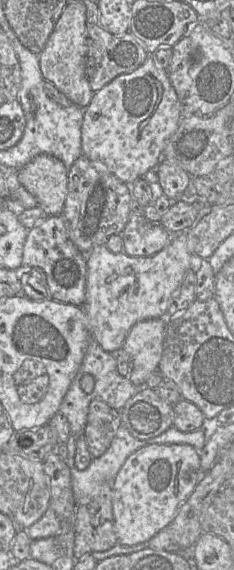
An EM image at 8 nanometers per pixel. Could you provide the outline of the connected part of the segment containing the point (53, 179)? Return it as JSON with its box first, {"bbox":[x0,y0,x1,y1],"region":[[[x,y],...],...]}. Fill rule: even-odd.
{"bbox":[18,154,69,216],"region":[[[41,154],[18,169],[18,181],[49,216],[62,214],[69,170],[51,155]]]}

